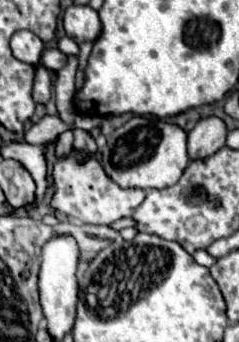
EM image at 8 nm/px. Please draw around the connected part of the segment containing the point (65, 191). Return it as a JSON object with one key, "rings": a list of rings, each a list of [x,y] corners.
{"rings":[[[72,151],[72,155],[54,163],[54,185],[56,185],[56,193],[52,197],[54,209],[94,225],[110,225],[122,217],[132,217],[134,209],[144,201],[146,193],[142,189],[120,189],[116,187],[116,183],[112,183],[112,179],[108,179],[108,175],[104,175],[100,161],[88,159],[80,165],[78,159],[80,155]]]}

